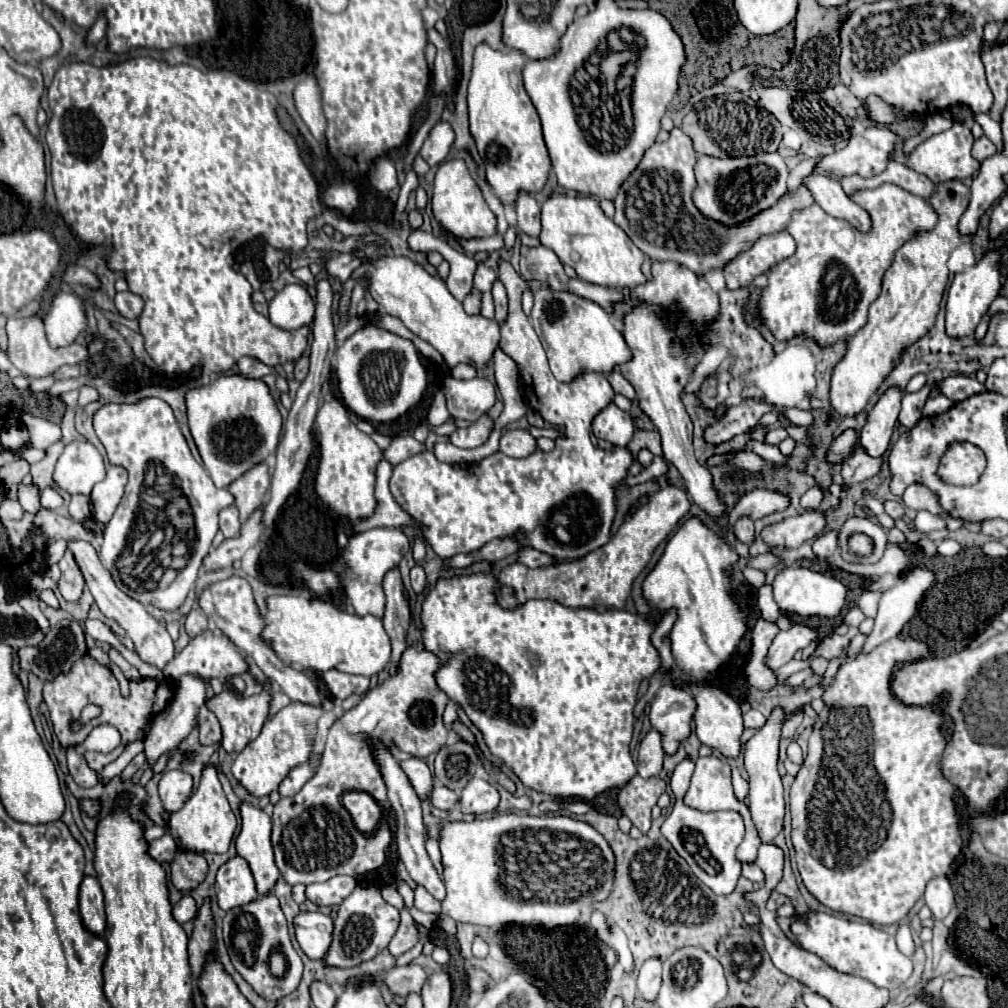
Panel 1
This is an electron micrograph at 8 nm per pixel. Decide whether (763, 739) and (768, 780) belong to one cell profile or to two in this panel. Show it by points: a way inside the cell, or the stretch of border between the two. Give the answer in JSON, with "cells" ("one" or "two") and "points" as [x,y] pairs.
{"cells":"one","points":[[764,760]]}

